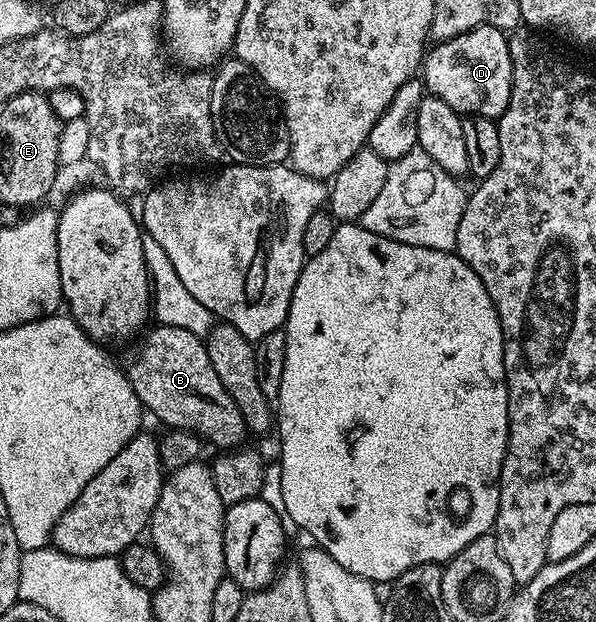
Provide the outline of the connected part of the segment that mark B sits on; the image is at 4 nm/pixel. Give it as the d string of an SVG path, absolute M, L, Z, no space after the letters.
M158 323L152 324L142 337L143 342L140 343L131 366L125 369L125 380L133 387L144 410L150 416L152 413L157 420L164 421L171 429L189 429L192 433L199 434L204 442L212 441L213 444L220 445L220 450L230 451L242 446L243 437L248 436L247 424L237 403L233 403L229 391L225 391L221 379L217 379L217 371L213 371L213 363L209 363L209 351L204 338L193 335L193 331L185 331L182 327Z

